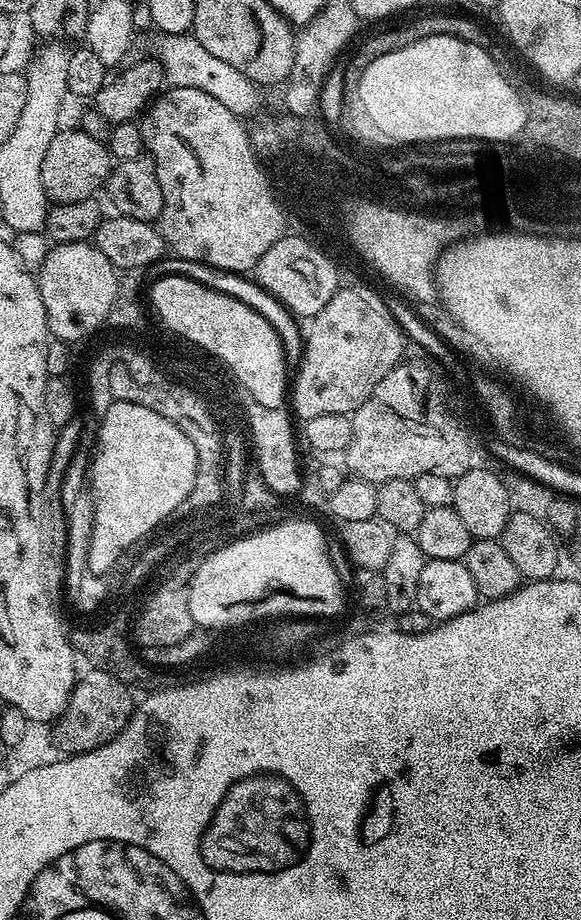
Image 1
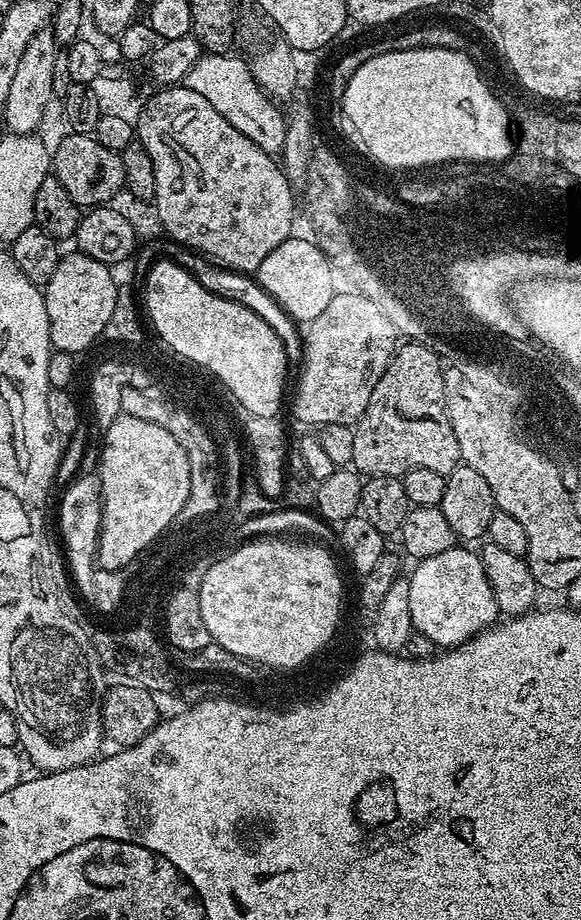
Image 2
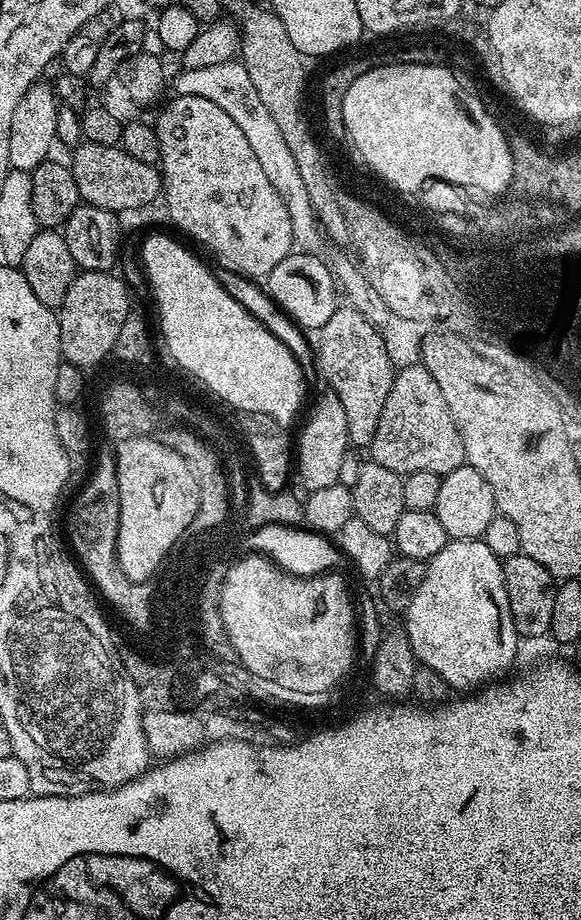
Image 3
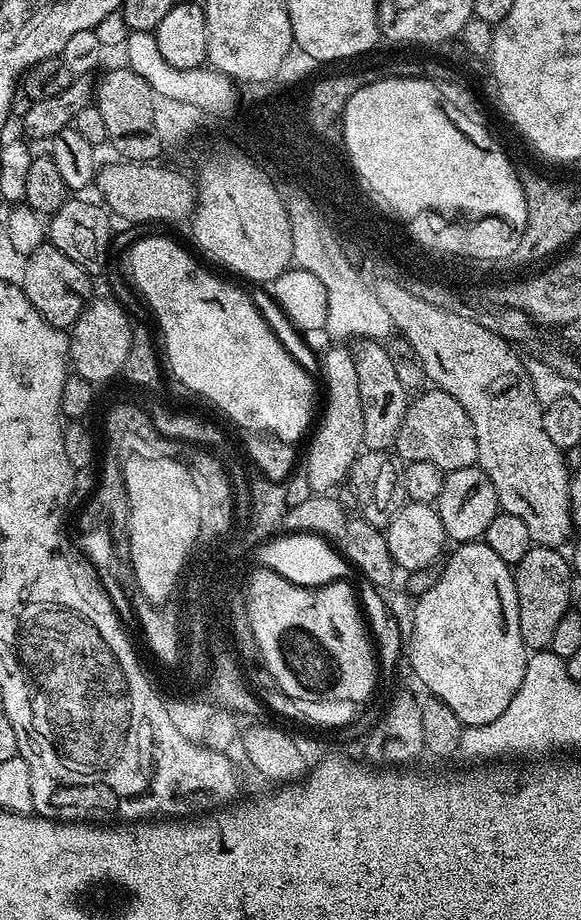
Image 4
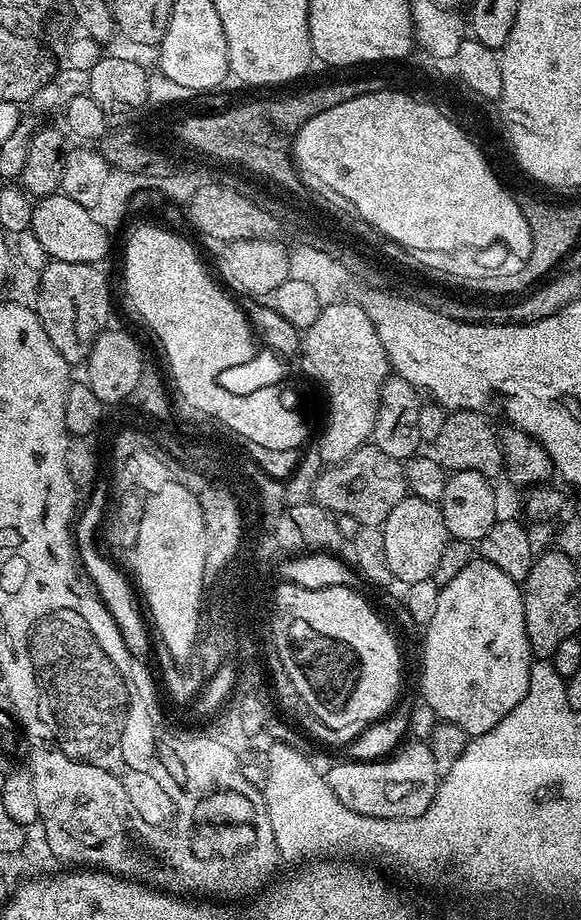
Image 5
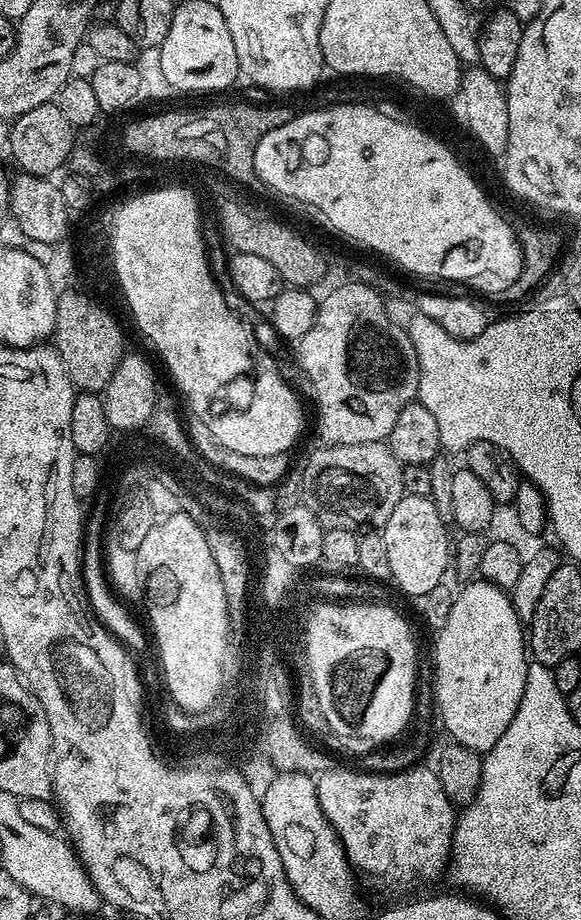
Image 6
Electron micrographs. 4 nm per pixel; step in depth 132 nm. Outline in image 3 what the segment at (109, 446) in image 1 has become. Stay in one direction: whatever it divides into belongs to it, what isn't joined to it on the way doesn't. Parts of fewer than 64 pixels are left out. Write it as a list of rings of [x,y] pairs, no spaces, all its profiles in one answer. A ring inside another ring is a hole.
[[[131,437],[115,447],[120,499],[116,563],[126,578],[144,584],[161,571],[165,556],[177,541],[176,532],[194,520],[199,504],[198,485],[187,463],[158,438]]]

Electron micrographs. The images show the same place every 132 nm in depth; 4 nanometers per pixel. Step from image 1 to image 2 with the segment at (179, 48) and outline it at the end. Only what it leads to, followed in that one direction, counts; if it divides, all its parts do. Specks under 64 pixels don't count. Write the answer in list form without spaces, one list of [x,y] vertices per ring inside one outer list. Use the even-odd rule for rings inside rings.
[[[204,54],[199,60],[192,61],[188,73],[184,75],[183,87],[194,90],[194,94],[202,94],[218,114],[225,116],[231,123],[234,122],[247,132],[252,139],[263,144],[263,148],[275,149],[280,147],[283,128],[279,117],[275,117],[264,97],[256,90],[256,86],[249,80],[244,65],[238,63],[235,54]]]

